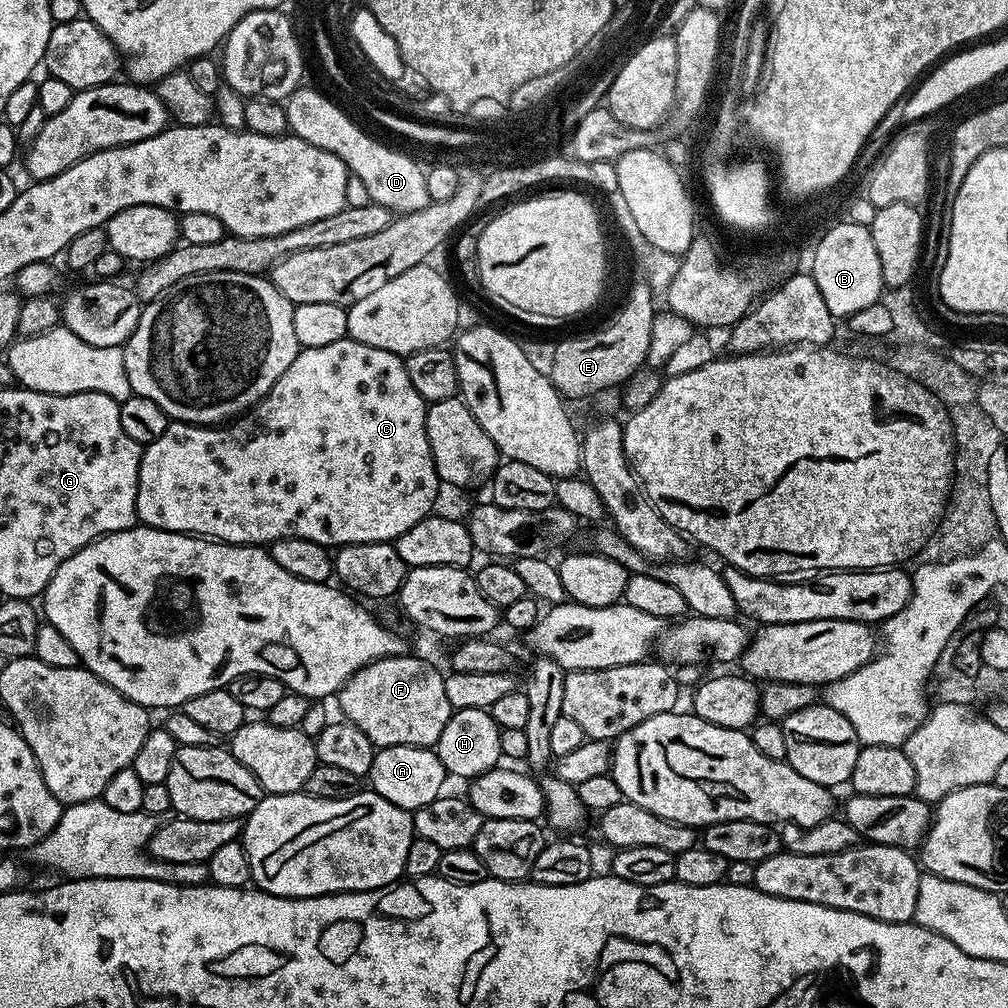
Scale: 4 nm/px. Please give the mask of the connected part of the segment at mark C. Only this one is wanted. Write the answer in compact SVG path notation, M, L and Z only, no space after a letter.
M343 339L338 342L330 342L330 346L314 346L313 348L301 348L300 352L286 366L286 374L274 382L271 390L261 398L260 401L247 414L233 419L227 426L201 426L198 424L186 424L183 422L169 423L168 429L154 442L150 442L141 451L140 469L138 470L138 494L136 495L136 518L137 521L145 528L161 528L167 532L186 532L193 536L215 540L221 544L250 544L253 546L271 546L274 541L282 538L310 538L310 542L318 542L325 546L343 546L345 544L361 544L362 542L395 542L399 536L406 534L410 526L422 522L433 511L432 503L436 500L436 491L442 488L442 481L436 474L434 458L430 454L430 442L426 434L426 414L428 413L426 401L414 390L410 383L410 374L406 374L406 366L401 357L396 356L390 350L378 350L378 346L366 346L357 340Z

